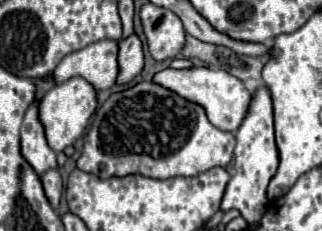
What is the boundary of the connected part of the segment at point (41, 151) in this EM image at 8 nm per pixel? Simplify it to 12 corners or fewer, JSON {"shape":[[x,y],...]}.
{"shape":[[38,103],[24,115],[20,149],[38,175],[56,169],[56,153],[38,121]]}

